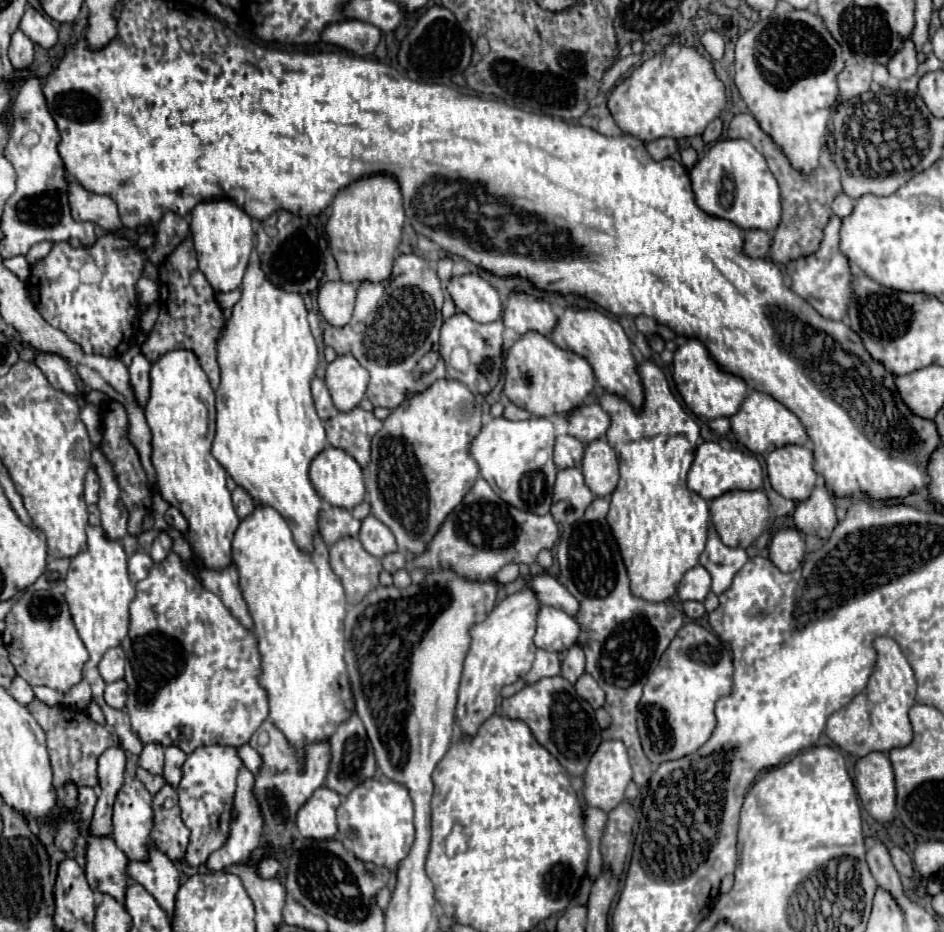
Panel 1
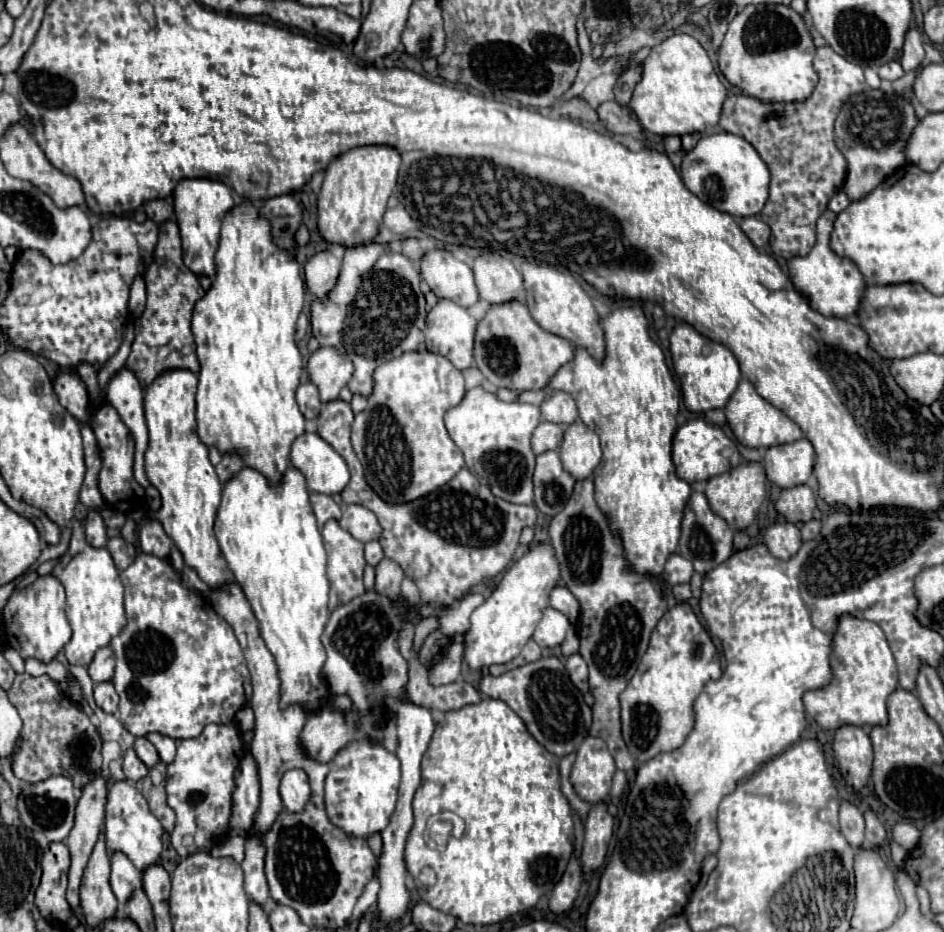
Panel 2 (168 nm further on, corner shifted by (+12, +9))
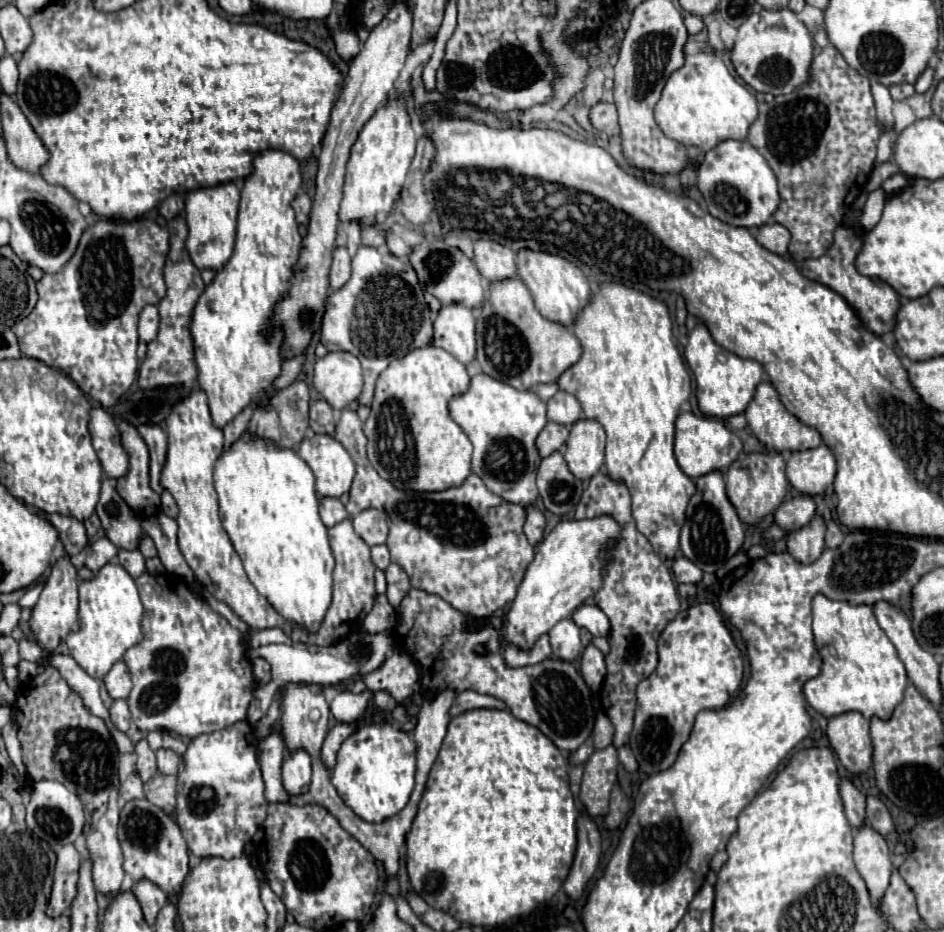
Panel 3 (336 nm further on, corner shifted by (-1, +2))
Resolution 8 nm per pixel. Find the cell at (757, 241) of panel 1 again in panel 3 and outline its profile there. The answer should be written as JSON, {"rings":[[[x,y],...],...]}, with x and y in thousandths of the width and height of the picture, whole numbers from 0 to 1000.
{"rings":[[[824,238],[820,240],[811,240],[803,247],[801,258],[805,260],[805,264],[809,264],[811,268],[831,275],[835,270],[835,260],[837,260],[837,251],[831,242],[826,242]]]}

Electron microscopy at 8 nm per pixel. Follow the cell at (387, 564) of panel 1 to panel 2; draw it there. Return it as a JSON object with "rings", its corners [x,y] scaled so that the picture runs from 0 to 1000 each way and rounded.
{"rings":[[[391,580],[391,583],[387,585],[387,600],[389,600],[391,606],[397,608],[406,598],[408,598],[408,595],[406,595],[406,589],[404,589],[404,585],[401,585],[399,580]]]}

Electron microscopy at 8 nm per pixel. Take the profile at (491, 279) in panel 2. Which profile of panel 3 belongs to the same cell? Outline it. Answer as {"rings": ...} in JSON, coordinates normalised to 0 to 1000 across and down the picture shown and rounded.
{"rings":[[[504,258],[502,281],[517,303],[547,296],[547,273],[525,258]]]}

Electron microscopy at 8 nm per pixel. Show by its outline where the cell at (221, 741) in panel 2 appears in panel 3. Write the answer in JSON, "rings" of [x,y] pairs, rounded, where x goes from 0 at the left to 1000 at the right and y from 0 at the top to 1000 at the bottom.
{"rings":[[[256,773],[237,783],[206,792],[193,811],[184,878],[206,918],[250,921],[282,878],[280,837],[271,811],[271,790]]]}

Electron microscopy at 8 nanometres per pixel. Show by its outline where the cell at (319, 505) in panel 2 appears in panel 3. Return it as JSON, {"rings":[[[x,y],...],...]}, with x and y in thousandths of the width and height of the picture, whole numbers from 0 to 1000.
{"rings":[[[341,534],[339,536],[339,556],[343,564],[354,564],[369,556],[364,541],[358,534]]]}

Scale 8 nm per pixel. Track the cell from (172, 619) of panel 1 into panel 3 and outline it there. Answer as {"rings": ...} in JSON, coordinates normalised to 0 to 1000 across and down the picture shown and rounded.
{"rings":[[[153,614],[144,620],[144,629],[153,648],[153,687],[131,702],[131,710],[140,725],[136,758],[146,783],[153,788],[161,783],[176,783],[180,788],[189,788],[195,798],[201,798],[212,788],[229,785],[246,779],[252,773],[261,773],[269,740],[269,725],[254,676],[246,674],[239,663],[227,657],[201,633],[195,622],[186,618],[163,618]]]}

